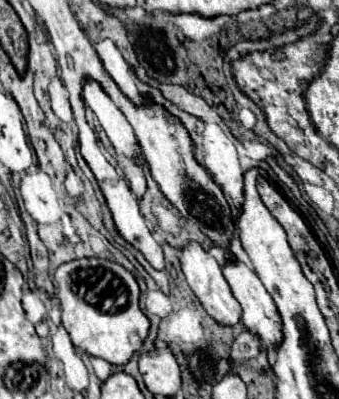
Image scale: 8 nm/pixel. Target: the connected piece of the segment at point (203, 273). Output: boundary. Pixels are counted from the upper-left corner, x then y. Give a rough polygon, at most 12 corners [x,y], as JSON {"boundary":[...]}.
{"boundary":[[199,245],[181,251],[187,283],[219,325],[237,325],[241,305],[221,267]]}

